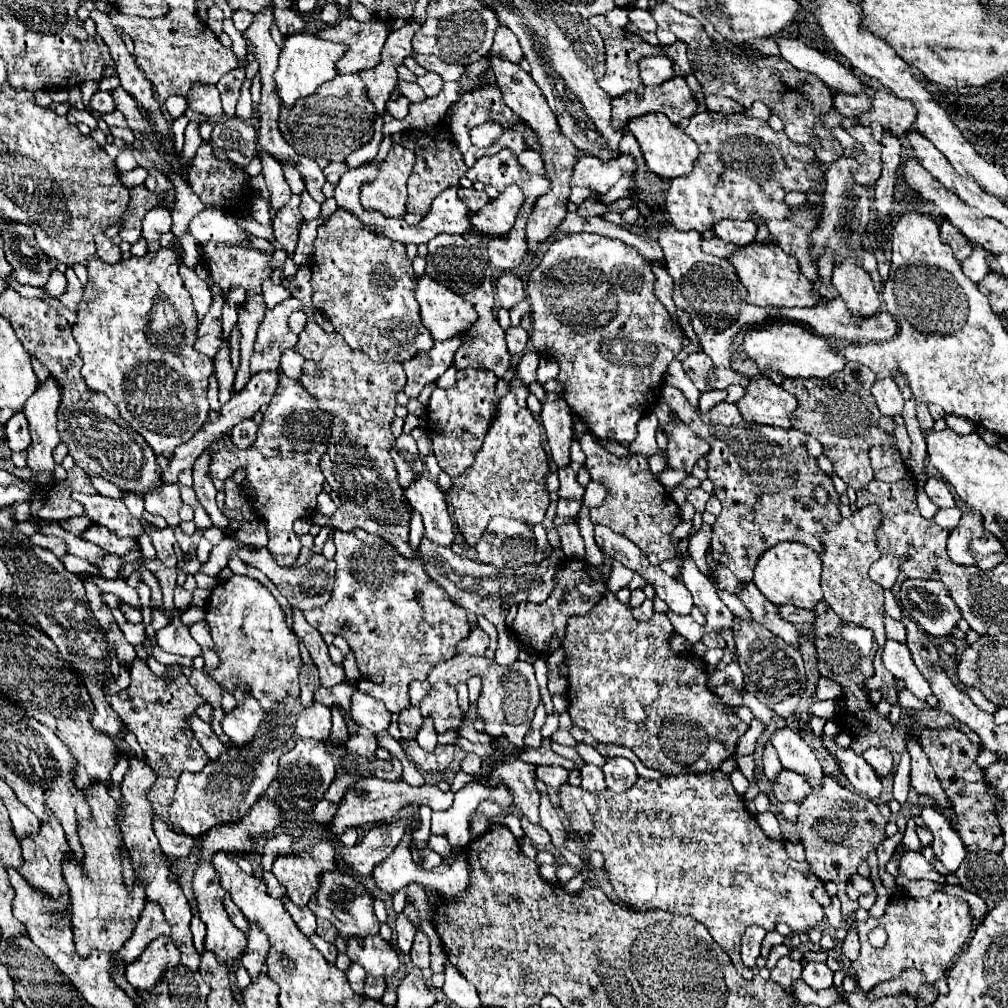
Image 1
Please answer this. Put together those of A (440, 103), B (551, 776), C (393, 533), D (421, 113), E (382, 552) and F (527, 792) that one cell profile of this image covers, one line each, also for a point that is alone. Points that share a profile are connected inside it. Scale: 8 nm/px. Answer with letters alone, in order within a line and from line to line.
A D
B
C
E
F

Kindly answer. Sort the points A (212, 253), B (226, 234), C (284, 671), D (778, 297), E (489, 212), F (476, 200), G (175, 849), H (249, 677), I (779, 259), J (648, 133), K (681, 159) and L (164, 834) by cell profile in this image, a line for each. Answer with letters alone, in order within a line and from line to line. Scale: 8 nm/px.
A
B
C H
D I
E
F
G L
J K

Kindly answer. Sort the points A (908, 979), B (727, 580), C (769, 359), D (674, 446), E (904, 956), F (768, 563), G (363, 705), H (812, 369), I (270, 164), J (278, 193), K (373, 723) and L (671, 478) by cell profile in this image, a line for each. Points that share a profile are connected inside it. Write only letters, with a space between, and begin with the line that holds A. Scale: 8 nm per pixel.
A
B
C H
D
E
F
G K
I J
L

